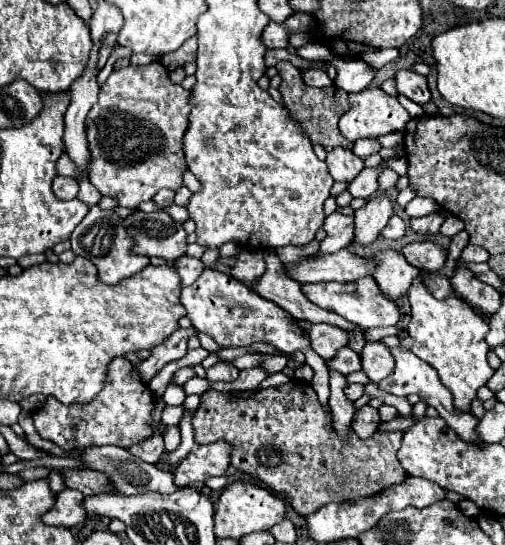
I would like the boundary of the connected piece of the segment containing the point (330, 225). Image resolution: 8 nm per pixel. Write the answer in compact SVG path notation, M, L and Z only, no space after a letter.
M333 212L331 216L325 218L325 226L323 228L327 232L327 236L321 240L319 250L313 254L313 258L339 252L345 246L349 246L351 240L353 240L353 216L345 216L341 212Z

